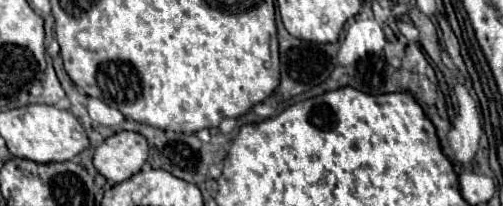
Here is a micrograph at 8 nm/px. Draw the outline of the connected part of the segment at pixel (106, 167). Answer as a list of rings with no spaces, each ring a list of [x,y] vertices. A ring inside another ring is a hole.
[[[118,132],[106,138],[94,152],[94,168],[114,186],[144,166],[148,158],[148,142],[138,132]]]

